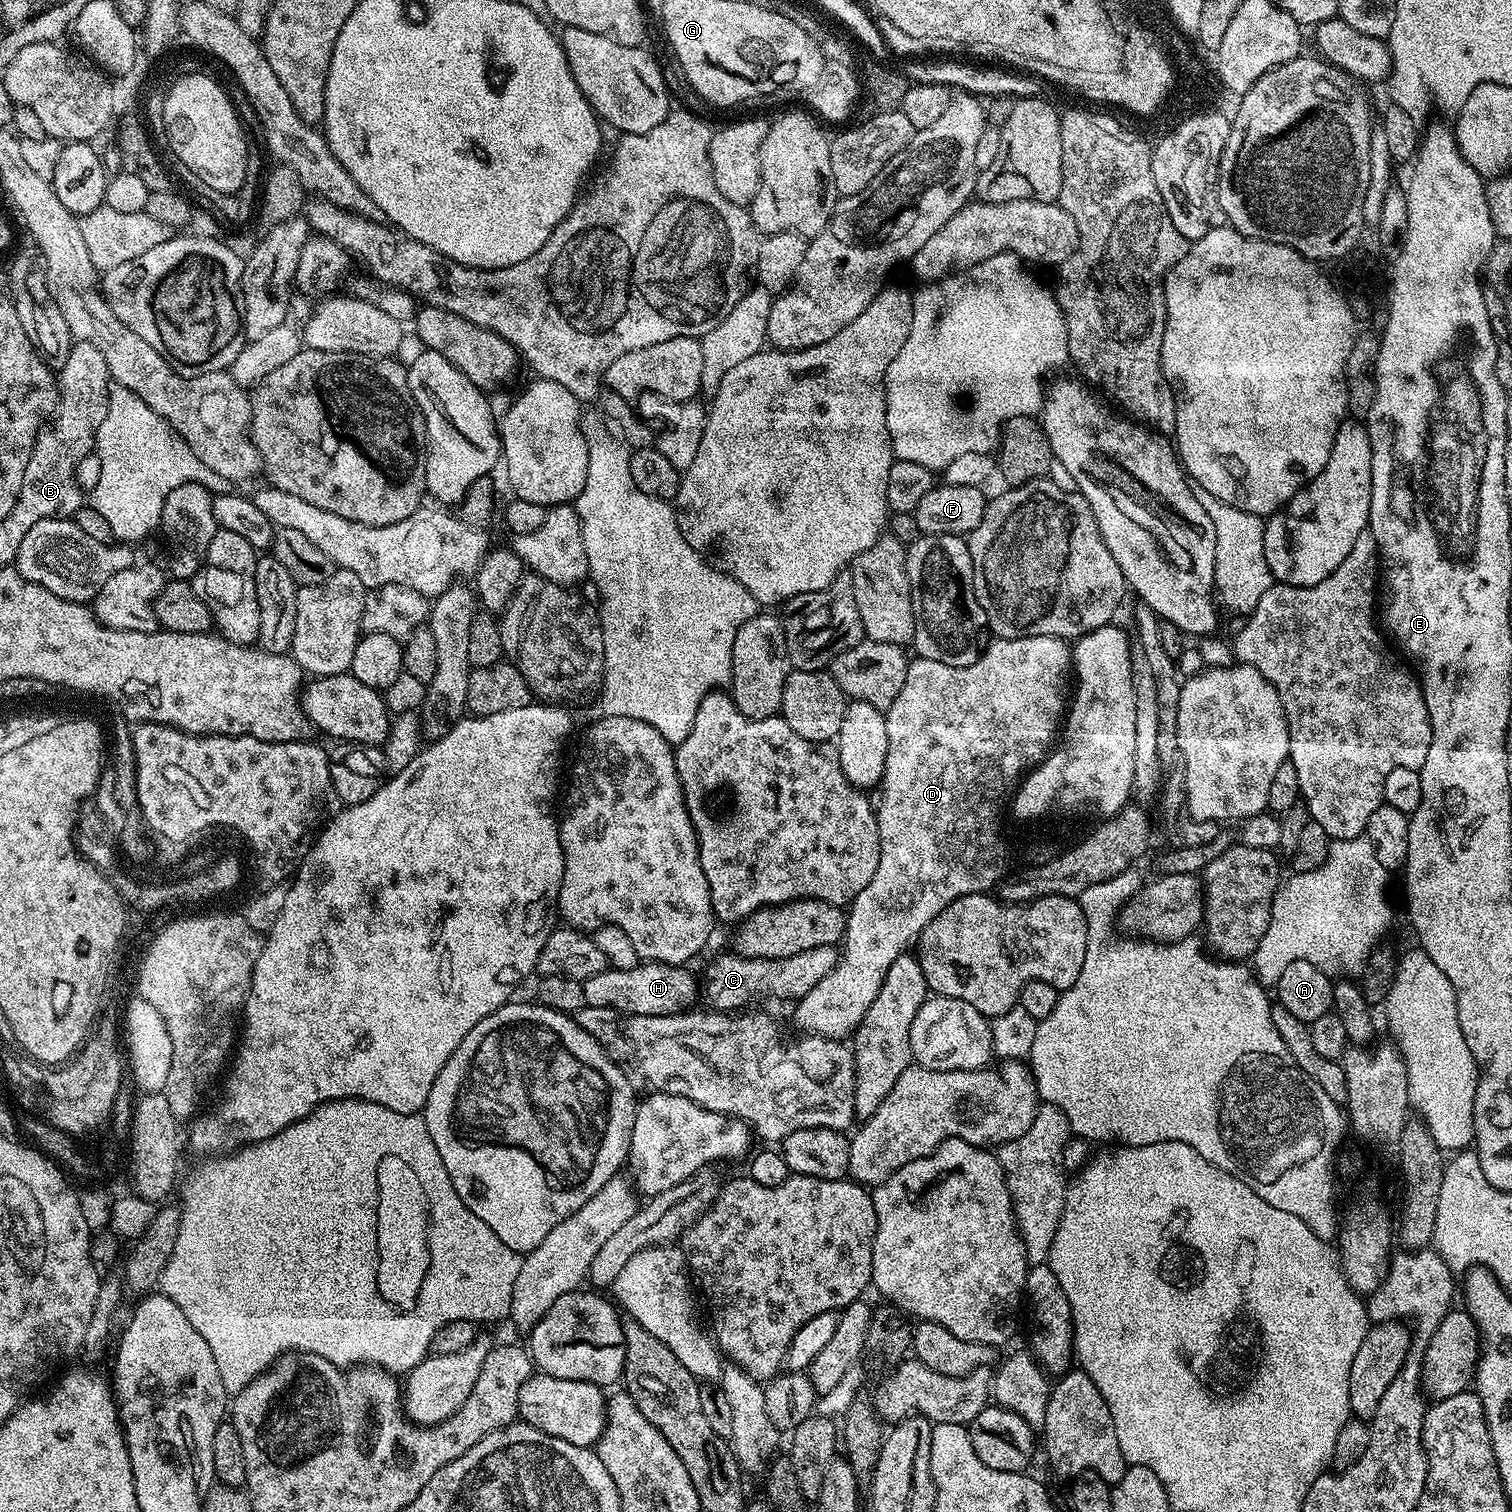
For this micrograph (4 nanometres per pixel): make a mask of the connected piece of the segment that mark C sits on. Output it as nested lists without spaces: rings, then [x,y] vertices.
[[[835,944],[817,946],[814,950],[806,950],[802,954],[794,954],[794,958],[767,960],[766,958],[746,958],[729,954],[720,956],[704,972],[702,976],[702,996],[708,999],[707,1007],[717,1012],[735,1013],[749,1007],[751,1000],[760,1000],[763,996],[773,996],[776,1000],[795,1002],[802,999],[826,974],[830,974],[840,962],[842,952]]]

